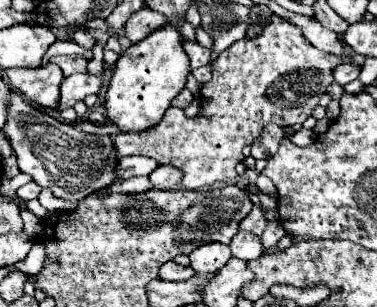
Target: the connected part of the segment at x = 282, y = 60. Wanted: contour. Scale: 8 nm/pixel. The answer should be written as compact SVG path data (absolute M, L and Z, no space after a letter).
M271 16L271 22L263 28L263 32L257 38L249 38L243 42L235 42L227 52L223 52L212 65L212 78L201 86L201 112L195 118L187 118L183 110L169 108L165 112L165 118L147 132L141 134L117 134L113 144L117 146L117 152L123 156L149 156L159 160L161 164L171 164L183 170L183 188L187 190L201 190L205 186L211 186L215 182L233 180L237 176L235 166L243 160L241 150L251 144L265 124L277 124L277 126L293 126L303 124L313 108L319 104L319 98L325 94L327 86L333 82L333 66L347 62L345 58L337 58L333 54L321 52L315 46L311 46L301 30L279 16Z

